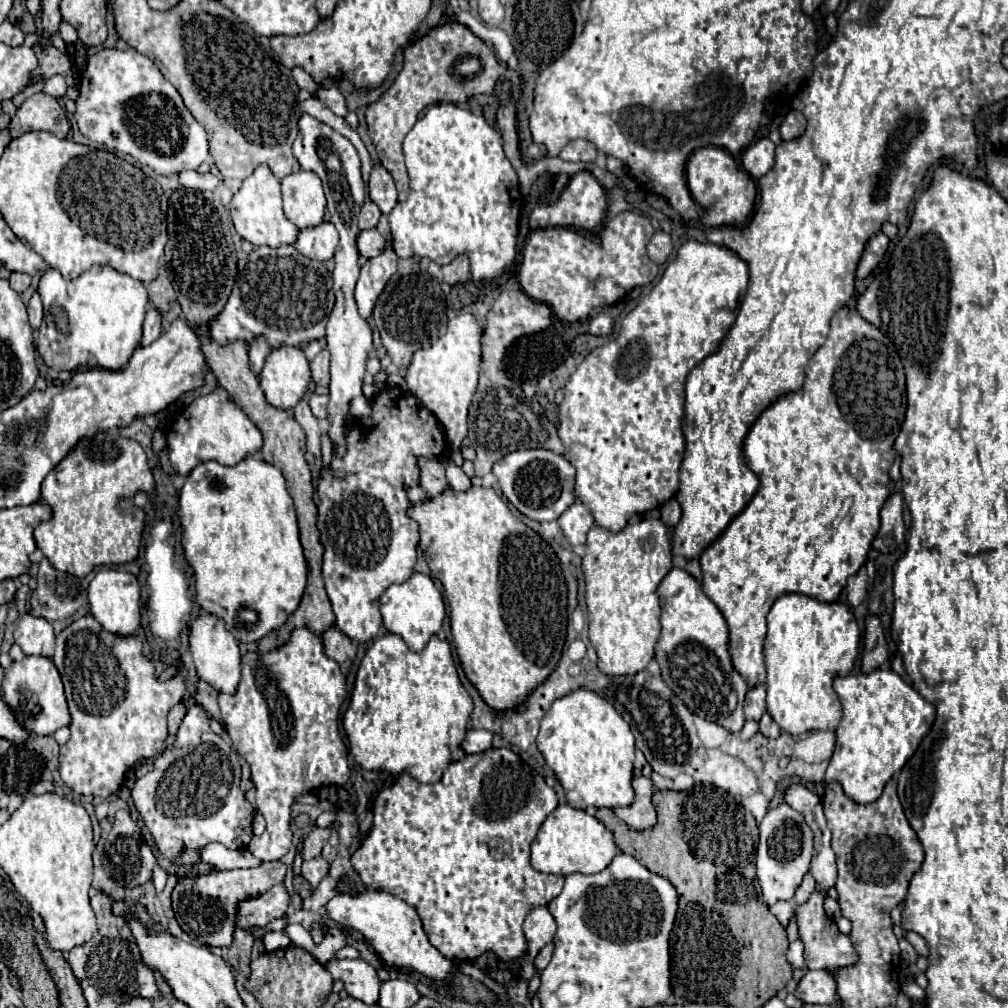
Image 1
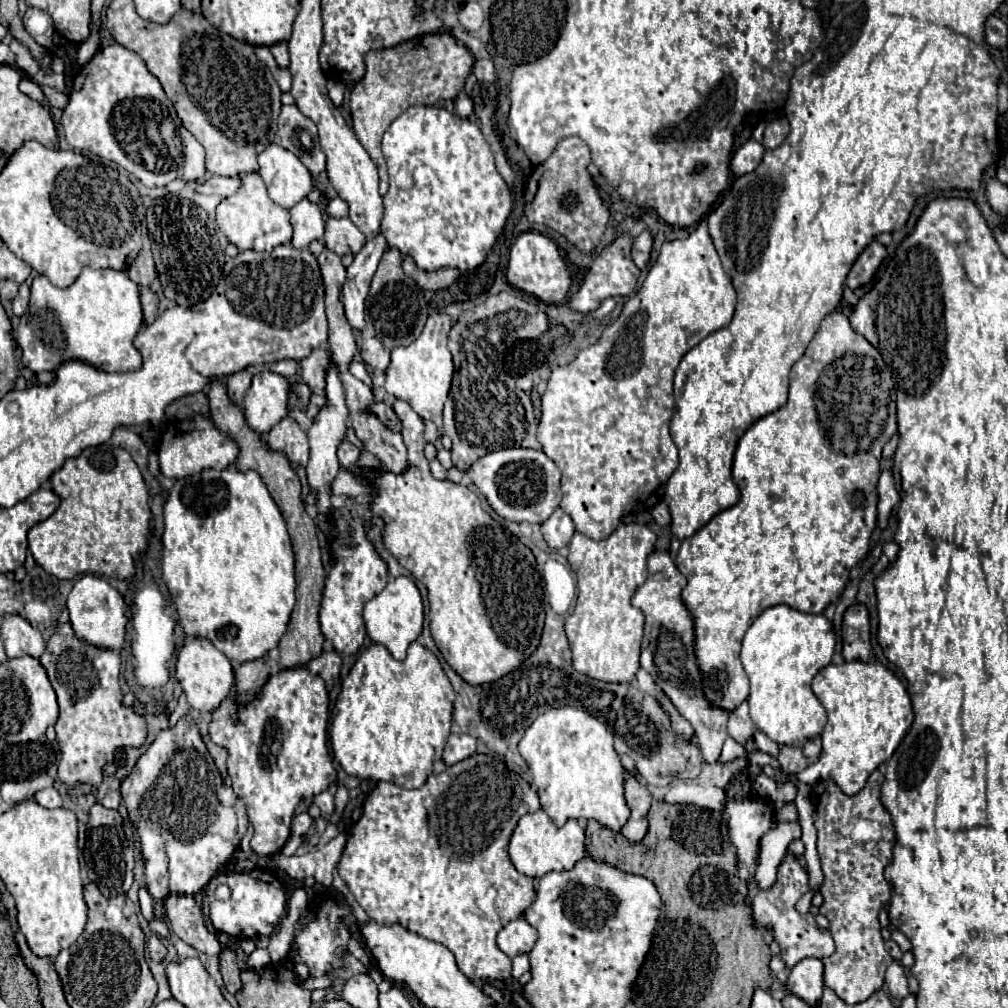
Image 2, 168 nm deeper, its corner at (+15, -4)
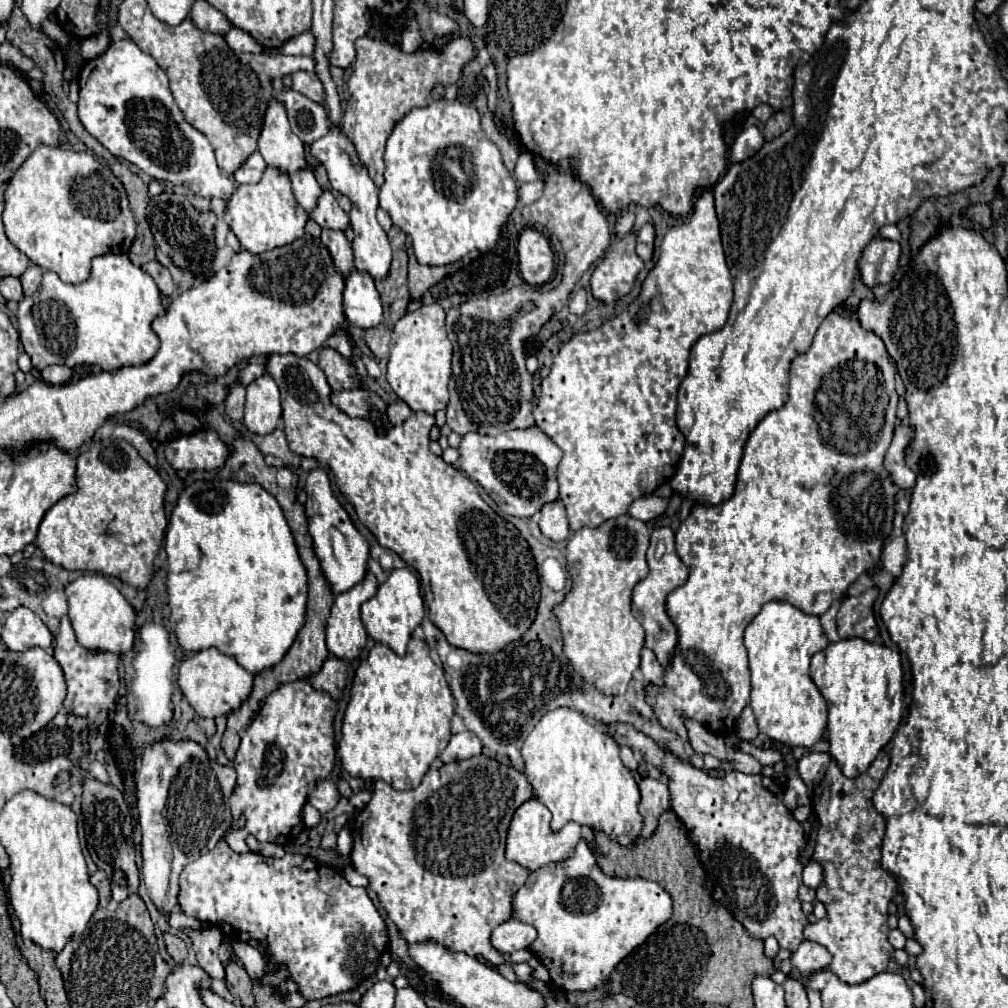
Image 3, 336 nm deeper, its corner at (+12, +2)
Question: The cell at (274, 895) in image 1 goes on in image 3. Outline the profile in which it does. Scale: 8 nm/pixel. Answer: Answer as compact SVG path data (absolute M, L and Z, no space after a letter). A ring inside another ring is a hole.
M220 840L208 854L190 862L180 874L178 906L184 914L196 916L218 926L228 938L248 942L266 942L272 948L272 960L284 964L298 992L306 1000L322 1000L340 992L354 990L362 980L376 974L380 956L390 944L388 926L378 908L366 894L366 888L354 888L346 878L330 866L304 870L304 854L284 854L282 858L268 858L256 852L234 852Z

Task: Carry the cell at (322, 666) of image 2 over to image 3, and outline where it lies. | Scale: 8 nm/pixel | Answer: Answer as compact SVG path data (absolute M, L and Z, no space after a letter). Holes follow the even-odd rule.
M328 656L322 670L310 678L312 686L316 690L328 692L334 700L340 700L344 688L346 688L346 662L334 656Z

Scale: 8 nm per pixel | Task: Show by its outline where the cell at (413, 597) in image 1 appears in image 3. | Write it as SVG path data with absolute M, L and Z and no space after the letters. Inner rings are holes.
M408 568L392 570L388 580L378 586L376 594L362 604L362 622L368 636L372 636L376 642L386 644L400 656L406 654L406 644L414 628L422 622L422 616L424 616L424 600L420 594L420 582Z

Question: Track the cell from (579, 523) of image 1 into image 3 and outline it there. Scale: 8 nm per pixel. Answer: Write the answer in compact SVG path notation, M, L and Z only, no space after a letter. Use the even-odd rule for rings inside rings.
M550 502L544 504L540 510L540 530L544 536L548 536L554 542L566 540L566 536L570 534L568 528L568 518L566 518L566 510L560 502Z

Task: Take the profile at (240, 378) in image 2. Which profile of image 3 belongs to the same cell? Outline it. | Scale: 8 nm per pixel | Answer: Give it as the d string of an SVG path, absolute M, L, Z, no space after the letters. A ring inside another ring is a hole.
M236 384L236 386L230 390L230 394L228 394L226 402L224 402L226 414L228 414L230 420L234 420L234 422L240 422L242 416L244 416L244 394L246 394L246 388L240 386L240 384Z

